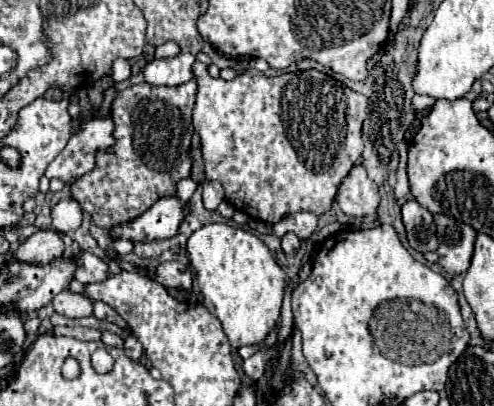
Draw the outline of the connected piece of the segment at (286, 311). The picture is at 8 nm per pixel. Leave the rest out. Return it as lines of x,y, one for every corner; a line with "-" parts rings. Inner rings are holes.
286,286
284,292
284,302
282,302
282,328
278,334
278,340
286,340
290,336
292,330
292,312
290,312
290,294
292,294
292,286

